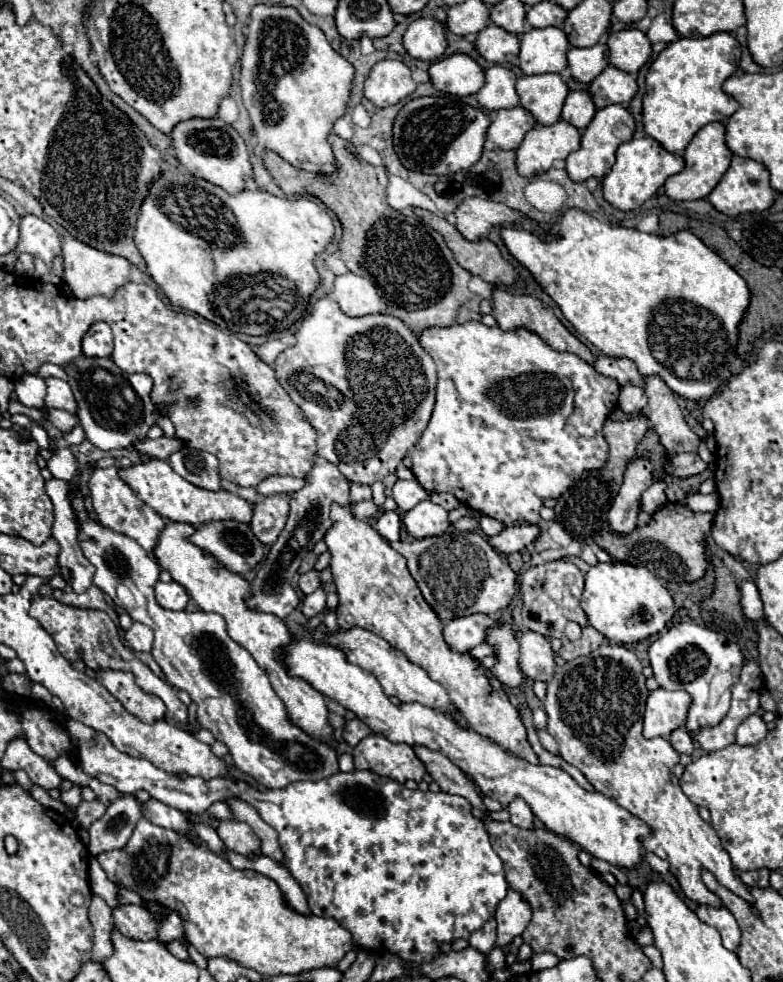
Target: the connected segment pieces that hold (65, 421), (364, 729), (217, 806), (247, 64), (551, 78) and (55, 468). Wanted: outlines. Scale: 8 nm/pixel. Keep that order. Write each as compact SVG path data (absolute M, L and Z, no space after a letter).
M46 409L46 415L52 421L52 425L60 431L70 431L76 425L76 417L62 409Z
M352 719L352 721L348 721L346 725L344 725L344 741L350 745L350 747L354 747L354 745L358 745L364 737L368 737L372 731L370 731L370 727L368 725L364 725L362 721L358 721L358 719Z
M224 801L214 803L214 805L210 807L210 813L212 813L216 819L220 819L220 821L224 821L224 819L230 819L230 817L232 817L232 813L230 813L230 805L228 805L228 803L224 803Z
M256 5L250 15L246 45L242 53L242 101L246 111L250 113L252 127L258 137L256 151L264 149L278 153L282 159L292 163L298 169L318 173L318 175L334 175L336 161L332 147L328 143L328 135L336 119L340 119L350 105L350 89L354 79L354 67L342 59L326 41L324 33L306 23L294 7L282 5Z
M556 73L524 75L516 83L520 105L540 123L554 125L560 119L568 87Z
M62 447L58 451L52 451L52 459L48 461L48 469L52 471L54 477L72 481L72 477L78 471L78 463L76 463L74 455L70 453L70 449L68 447Z

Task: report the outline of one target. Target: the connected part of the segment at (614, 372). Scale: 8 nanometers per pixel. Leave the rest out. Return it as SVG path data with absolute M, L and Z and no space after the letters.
M602 355L596 359L594 369L604 377L616 379L620 387L624 387L624 385L644 387L644 377L640 375L638 367L630 359L614 359L614 357Z

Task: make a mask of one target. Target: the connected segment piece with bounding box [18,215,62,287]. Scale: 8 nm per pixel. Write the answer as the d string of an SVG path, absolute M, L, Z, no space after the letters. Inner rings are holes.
M34 215L22 217L20 225L20 243L18 251L26 251L34 257L34 277L40 281L50 281L54 285L62 285L62 279L54 275L52 261L56 255L60 255L60 235L54 231L52 225L48 225L44 219L38 219Z

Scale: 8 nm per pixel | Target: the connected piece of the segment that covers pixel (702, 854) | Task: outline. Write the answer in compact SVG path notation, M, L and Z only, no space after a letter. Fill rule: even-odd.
M604 641L588 657L578 657L556 669L544 701L548 733L556 739L560 757L578 767L598 793L614 799L620 807L654 829L652 835L644 839L644 849L670 863L670 873L678 879L690 901L722 907L720 897L702 881L702 869L708 869L720 885L748 903L754 903L750 889L736 875L716 831L698 815L698 807L684 795L678 779L670 775L672 767L678 763L678 753L672 749L670 741L664 737L642 737L642 713L648 697L644 681L646 677L642 675L638 657L622 645ZM616 725L624 727L624 731L618 731ZM602 735L608 737L608 741L612 739L612 743L596 747Z

